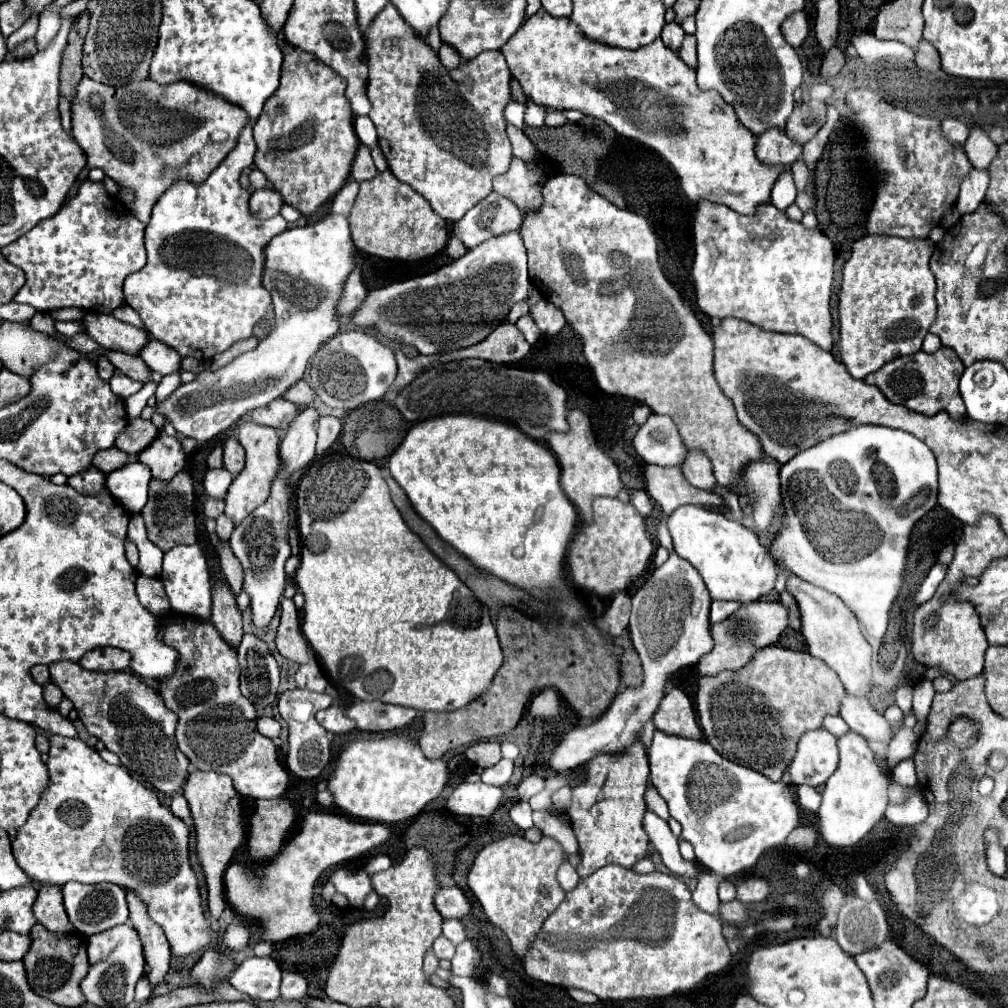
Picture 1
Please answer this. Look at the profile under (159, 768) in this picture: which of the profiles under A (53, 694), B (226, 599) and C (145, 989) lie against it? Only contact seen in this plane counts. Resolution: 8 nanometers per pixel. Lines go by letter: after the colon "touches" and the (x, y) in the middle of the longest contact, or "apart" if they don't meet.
A: touches (57, 687)
B: apart
C: apart

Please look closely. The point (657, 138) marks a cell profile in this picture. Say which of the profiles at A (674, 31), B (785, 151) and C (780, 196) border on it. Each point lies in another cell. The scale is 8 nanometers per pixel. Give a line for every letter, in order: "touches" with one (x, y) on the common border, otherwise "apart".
A: touches (667, 47)
B: touches (764, 163)
C: touches (775, 182)

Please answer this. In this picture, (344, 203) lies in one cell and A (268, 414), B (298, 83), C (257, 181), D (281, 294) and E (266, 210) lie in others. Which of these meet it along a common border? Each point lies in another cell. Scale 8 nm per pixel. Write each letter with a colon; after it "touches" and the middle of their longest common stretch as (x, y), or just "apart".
A: apart
B: touches (339, 190)
C: apart
D: touches (340, 215)
E: apart

